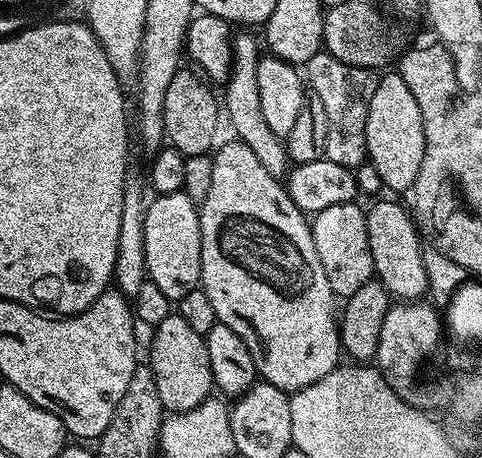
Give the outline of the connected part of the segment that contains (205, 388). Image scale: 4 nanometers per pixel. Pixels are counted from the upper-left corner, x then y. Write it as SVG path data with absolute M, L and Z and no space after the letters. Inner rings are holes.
M172 312L161 324L153 327L151 362L149 368L157 384L164 411L180 414L197 408L206 398L212 397L215 381L209 364L209 348L204 335L196 332L178 312Z

